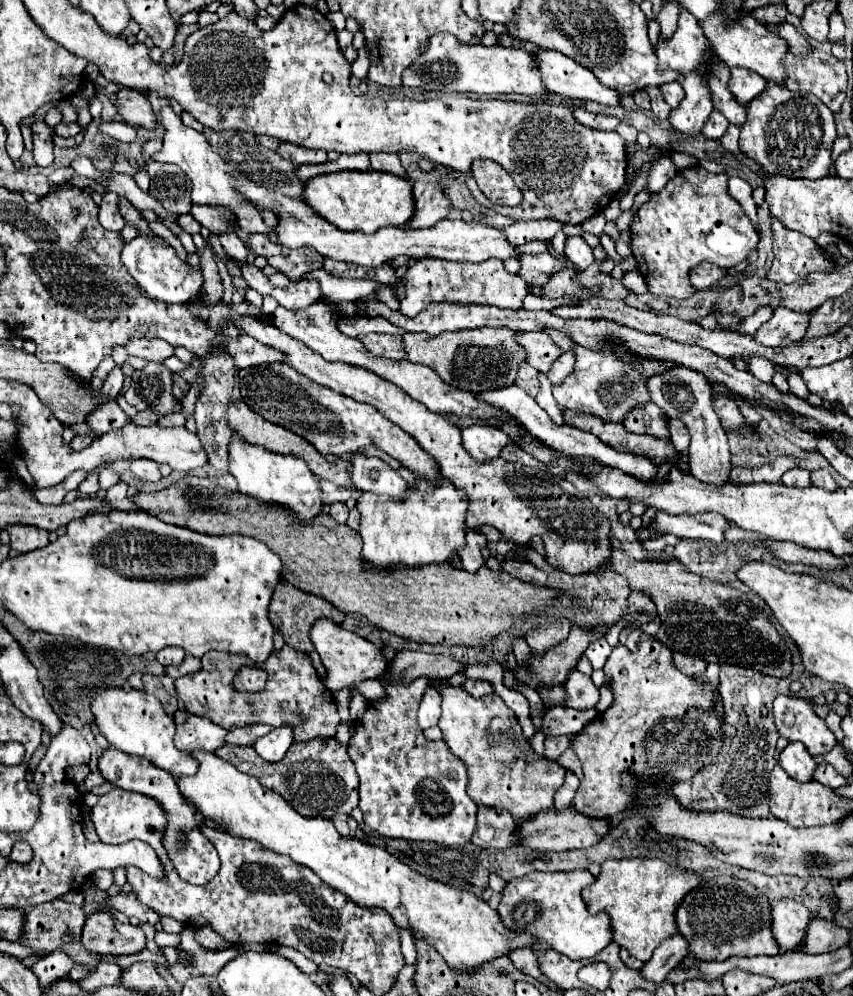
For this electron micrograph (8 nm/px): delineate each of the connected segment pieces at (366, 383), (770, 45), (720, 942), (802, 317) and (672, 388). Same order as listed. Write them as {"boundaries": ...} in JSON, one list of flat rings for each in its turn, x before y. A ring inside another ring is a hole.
{"boundaries":[[[228,304,228,310,232,322,240,332,256,338,258,342,264,342,266,346,280,350,284,354,284,362,298,370,302,376,312,378,320,386,328,386,336,392,348,394,358,402,374,406,376,410,380,410,380,414,384,414,388,420,406,430,422,446,424,452,432,454,438,460,440,472,450,478,458,490,464,490,468,494,468,528,490,524,498,528,502,536,506,540,512,540,516,546,528,544,532,536,540,536,546,546,548,562,560,566,568,574,596,572,608,560,608,520,568,480,552,476,542,468,520,466,502,458,494,458,492,462,476,462,464,450,460,428,456,424,448,422,448,418,440,414,430,412,422,402,408,398,408,394,404,394,404,390,400,390,398,386,392,386,392,382,358,366,350,366,344,362,328,362,320,358,320,354,316,354,314,350,308,350,304,342,290,338,282,330,276,330,276,326,260,322,252,316,240,316,234,312,232,304],[566,486,570,492,570,502,566,502]],[[722,4,718,6,718,10,702,22,702,30,708,36,712,48,716,54,720,54,720,60,724,64,732,66,740,66,746,70,754,70,760,76,764,76,768,82,774,82,778,86,784,84,784,54,788,54,788,46,786,42,770,32,766,26,762,26,760,22,756,22,750,14,742,14,736,22,726,22,724,14,722,14]],[[718,876,710,884,690,890,676,908,678,932,688,938,698,960,728,960,732,956,776,956,778,942,770,932,770,902,748,882]],[[776,308,774,316,768,322,764,322,752,338,772,348,790,346,792,342,800,342,806,328,808,328,808,314]],[[672,366,668,374,654,374,648,378,648,390,652,394,652,402,664,410,666,416,678,418,688,428,692,440,690,440,690,472,702,482,710,484,724,484,728,482,728,472,732,468,730,464,730,448,726,432,720,424,718,414,712,406,712,386,708,386,708,380,704,374,700,374,694,368,686,366]]]}

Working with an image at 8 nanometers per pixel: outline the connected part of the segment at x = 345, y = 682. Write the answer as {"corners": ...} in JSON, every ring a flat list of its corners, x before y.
{"corners":[[318,618,316,620,316,624,312,626,312,632,310,632,310,638,312,638,312,644,314,644,316,652,322,658,324,668,326,668,324,684,326,684,328,690,342,690,346,686,354,686,354,684,360,684,364,680,380,678,380,676,386,674,388,660,384,658,382,648,374,646,366,638,356,636,354,632,344,630,342,626,334,624,328,618]]}

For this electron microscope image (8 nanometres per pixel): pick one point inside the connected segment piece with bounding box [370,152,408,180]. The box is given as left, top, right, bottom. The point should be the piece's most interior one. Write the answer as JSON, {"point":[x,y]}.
{"point":[382,162]}

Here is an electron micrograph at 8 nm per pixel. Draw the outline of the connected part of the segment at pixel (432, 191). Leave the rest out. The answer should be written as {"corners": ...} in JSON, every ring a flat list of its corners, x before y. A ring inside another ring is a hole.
{"corners":[[416,182,412,192,414,192,414,214,404,224,404,230,434,226,438,220,444,220,448,216,450,202,436,182]]}

